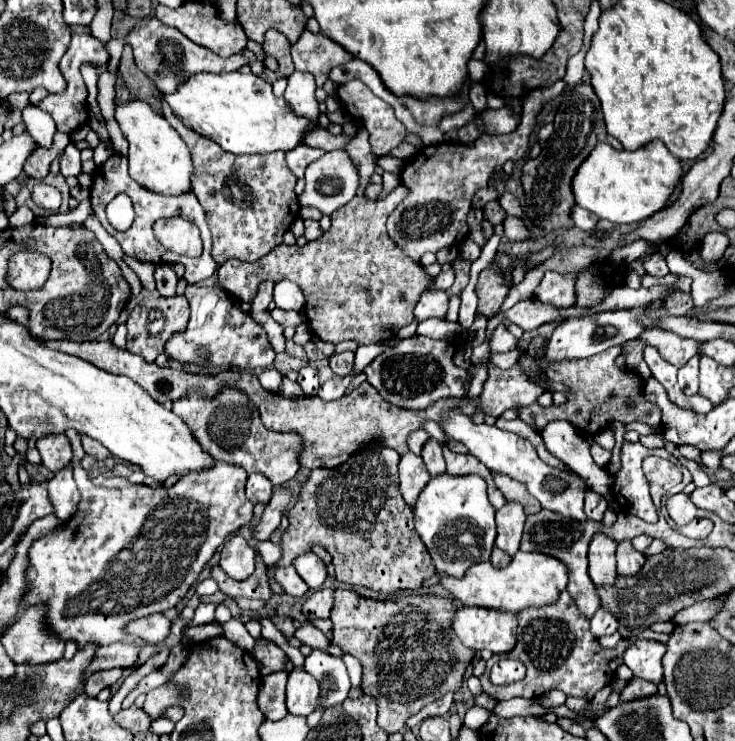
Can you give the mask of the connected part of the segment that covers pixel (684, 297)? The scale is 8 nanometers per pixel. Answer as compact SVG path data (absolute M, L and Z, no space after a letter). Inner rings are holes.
M672 292L666 298L666 308L668 308L668 314L674 314L674 316L690 314L694 308L692 294L690 292Z

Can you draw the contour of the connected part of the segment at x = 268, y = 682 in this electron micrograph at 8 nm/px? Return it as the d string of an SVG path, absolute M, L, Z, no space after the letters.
M274 672L272 676L262 676L258 706L268 720L282 720L288 710L284 704L284 686L286 686L286 672Z

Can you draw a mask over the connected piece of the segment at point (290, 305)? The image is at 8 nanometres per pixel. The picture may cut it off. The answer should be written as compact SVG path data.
M282 280L274 286L274 302L282 310L300 312L304 308L302 290L294 282L288 282L288 280Z

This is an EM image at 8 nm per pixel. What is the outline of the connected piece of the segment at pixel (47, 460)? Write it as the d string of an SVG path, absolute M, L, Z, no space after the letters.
M66 434L44 436L36 442L36 448L42 456L42 466L50 472L64 468L72 460L72 446L70 446Z

